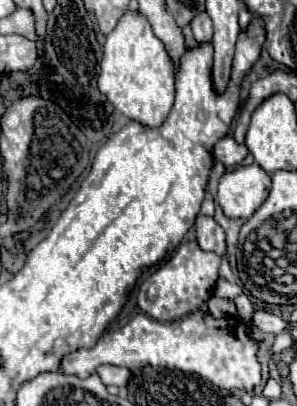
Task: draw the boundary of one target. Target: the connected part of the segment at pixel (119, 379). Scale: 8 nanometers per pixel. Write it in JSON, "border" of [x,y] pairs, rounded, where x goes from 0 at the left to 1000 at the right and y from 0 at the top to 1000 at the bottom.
{"border":[[[340,899],[327,909],[327,924],[340,929],[340,938],[354,948],[394,948],[394,953],[414,953],[434,943],[441,933],[441,914],[428,904],[387,904],[387,899]]]}

